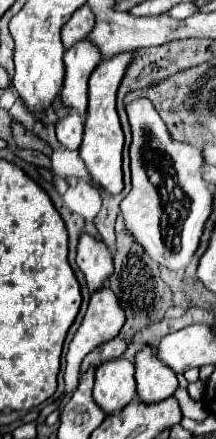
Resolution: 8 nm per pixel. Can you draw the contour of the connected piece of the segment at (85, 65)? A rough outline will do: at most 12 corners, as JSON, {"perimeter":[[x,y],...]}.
{"perimeter":[[83,37],[65,51],[61,99],[87,109],[87,79],[103,61]]}

